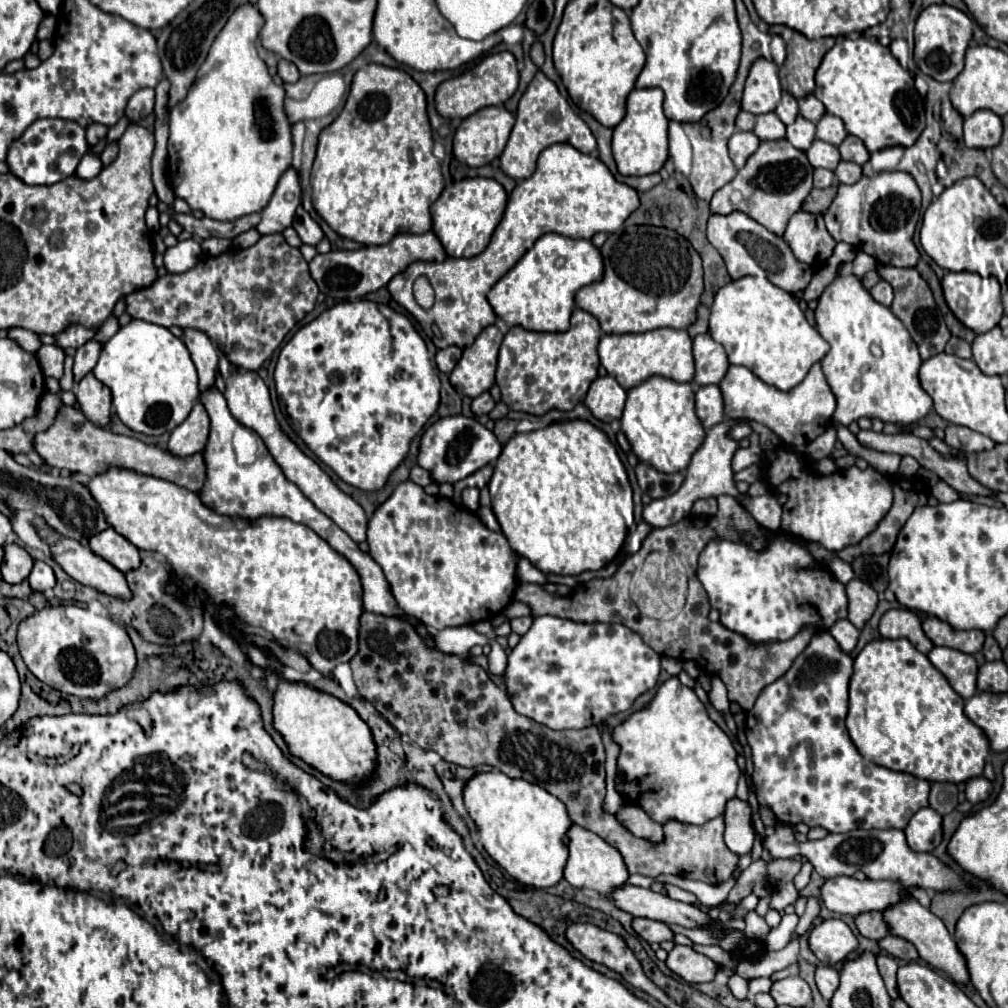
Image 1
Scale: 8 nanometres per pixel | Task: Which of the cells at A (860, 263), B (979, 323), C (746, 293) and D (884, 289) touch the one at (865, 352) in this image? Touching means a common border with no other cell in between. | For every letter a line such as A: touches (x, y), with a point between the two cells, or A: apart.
A: touches (855, 275)
B: apart
C: touches (824, 340)
D: touches (877, 300)

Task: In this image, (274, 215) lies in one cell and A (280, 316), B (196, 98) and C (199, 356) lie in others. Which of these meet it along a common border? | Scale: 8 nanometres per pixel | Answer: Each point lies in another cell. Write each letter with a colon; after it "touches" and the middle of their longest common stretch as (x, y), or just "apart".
A: touches (271, 233)
B: touches (275, 188)
C: apart

